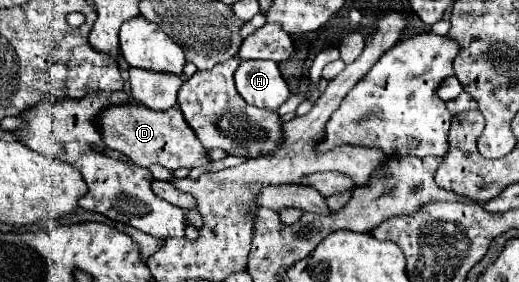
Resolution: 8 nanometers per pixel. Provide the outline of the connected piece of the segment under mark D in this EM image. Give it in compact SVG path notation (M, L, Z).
M136 103L116 105L116 107L108 107L98 117L98 125L102 129L104 143L114 151L126 155L138 167L148 167L158 163L170 171L176 171L180 167L194 169L194 167L210 165L208 151L202 147L192 127L188 127L182 111L176 107L168 111L152 111Z

